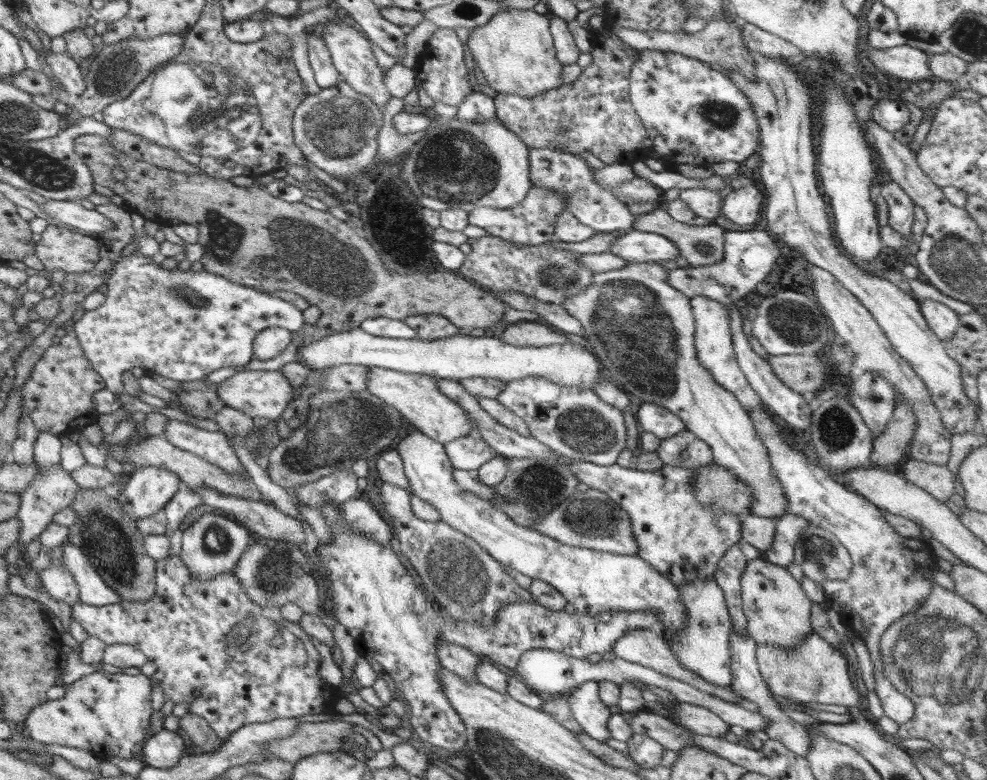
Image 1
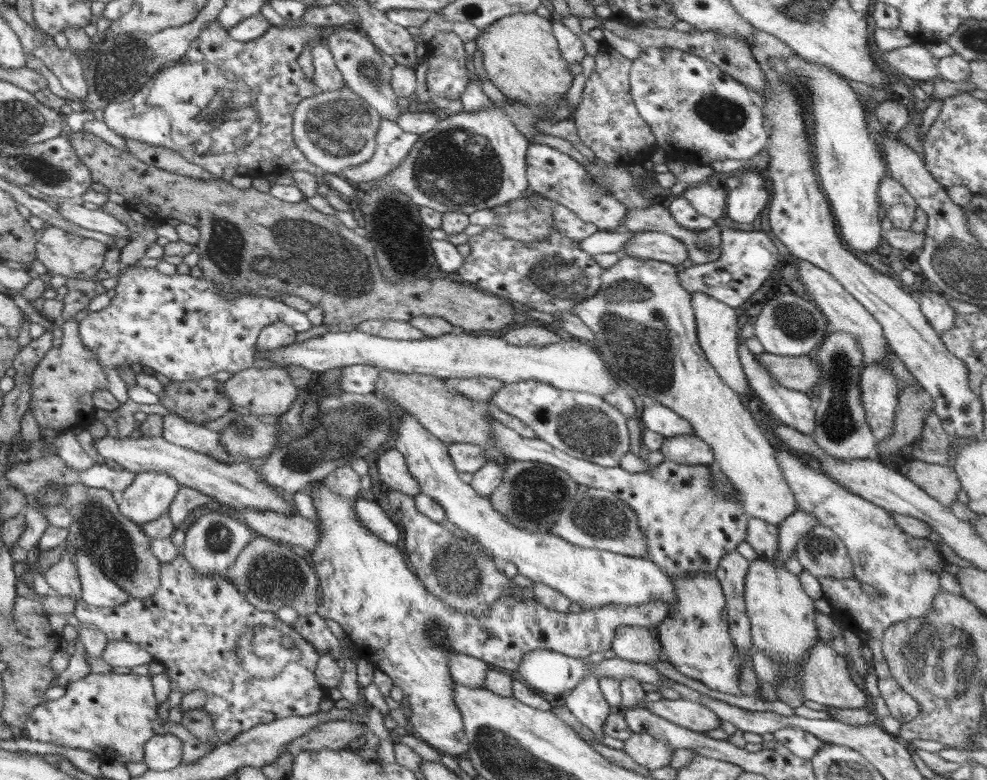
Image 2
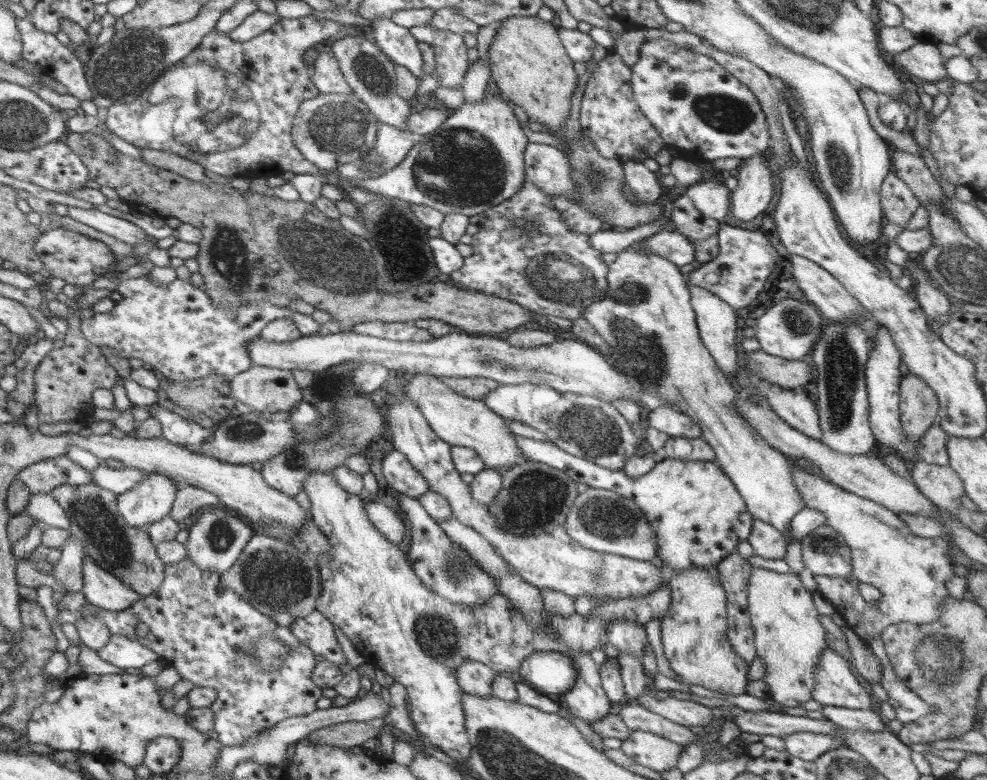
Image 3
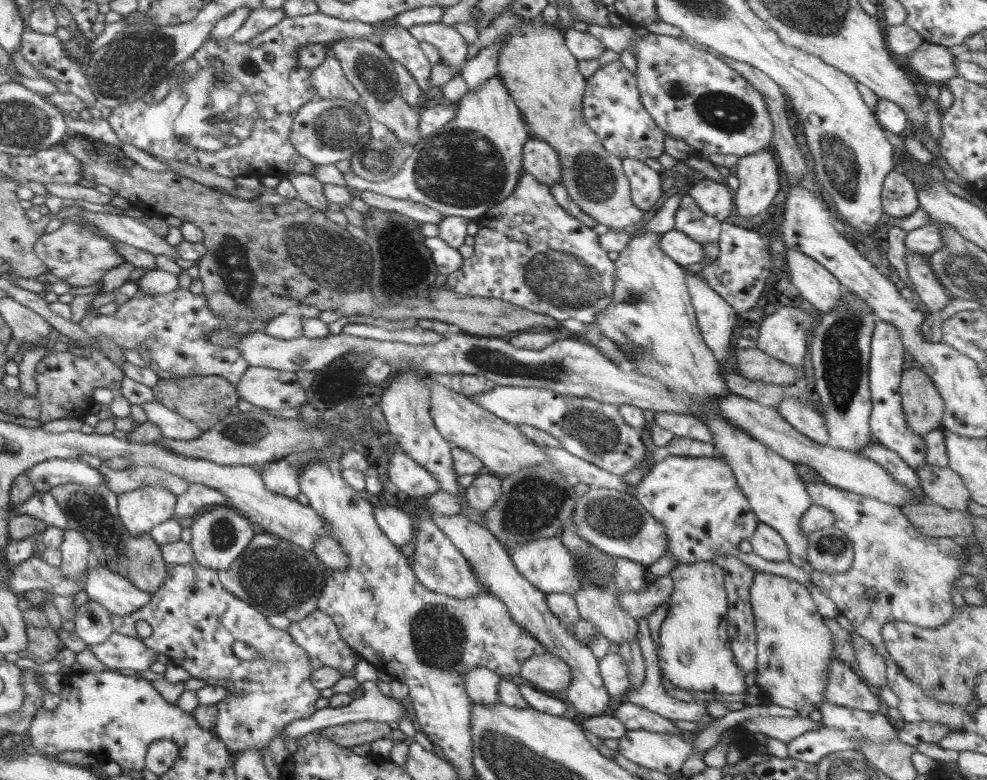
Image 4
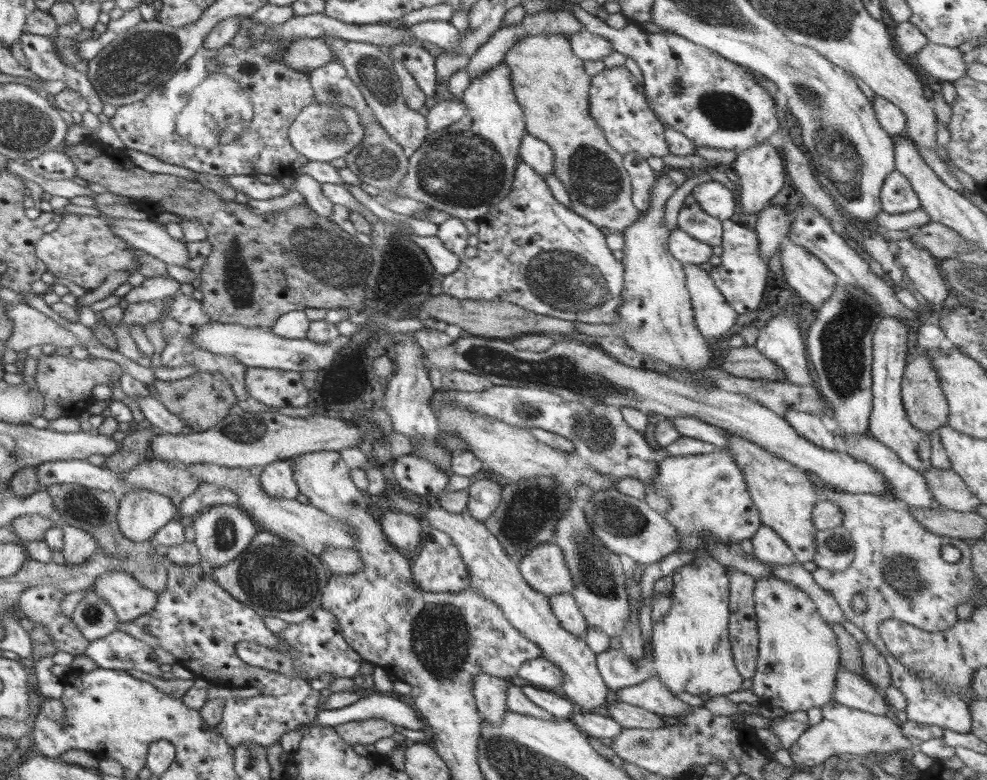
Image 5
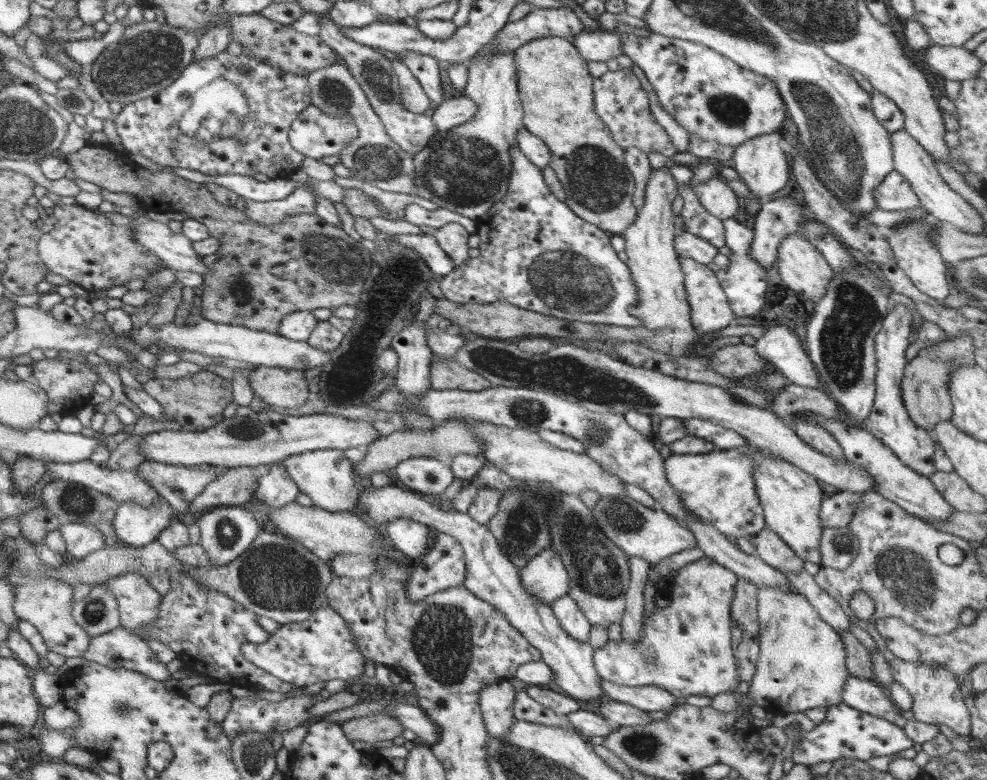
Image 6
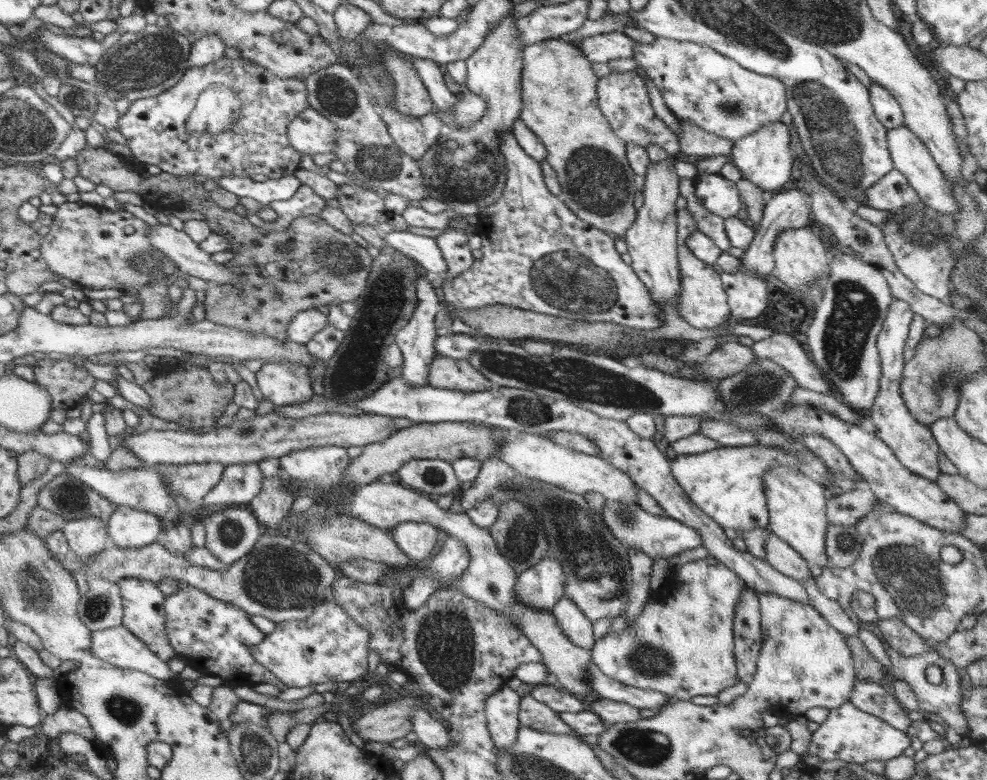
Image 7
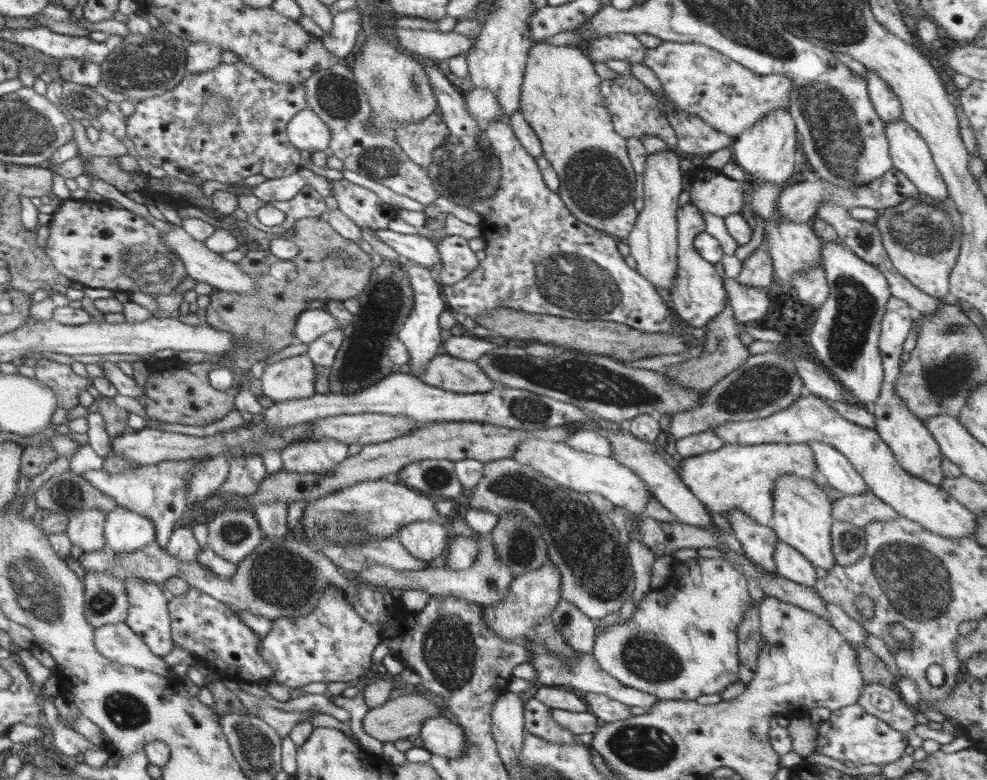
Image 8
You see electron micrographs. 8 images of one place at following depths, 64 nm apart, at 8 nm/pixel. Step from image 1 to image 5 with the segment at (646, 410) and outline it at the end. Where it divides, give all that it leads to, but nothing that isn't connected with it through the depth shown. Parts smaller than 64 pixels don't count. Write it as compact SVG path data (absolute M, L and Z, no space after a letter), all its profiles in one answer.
M666 417L676 427L676 430L688 438L695 438L702 442L713 444L716 450L726 449L729 438L727 432L720 427L706 424L702 419L694 417Z

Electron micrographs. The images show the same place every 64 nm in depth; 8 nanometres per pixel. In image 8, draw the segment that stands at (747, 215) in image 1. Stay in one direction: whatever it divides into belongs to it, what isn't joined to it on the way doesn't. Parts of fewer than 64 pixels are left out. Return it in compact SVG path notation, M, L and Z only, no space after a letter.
M788 106L768 113L767 117L758 119L749 129L744 130L734 139L731 146L732 160L741 166L752 183L768 182L772 186L786 184L794 174L796 165L796 125Z

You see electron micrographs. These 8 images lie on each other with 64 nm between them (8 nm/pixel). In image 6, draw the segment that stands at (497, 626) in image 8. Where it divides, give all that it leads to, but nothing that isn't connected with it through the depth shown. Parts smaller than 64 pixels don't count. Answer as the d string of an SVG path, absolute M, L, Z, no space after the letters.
M550 546L541 550L520 570L521 585L532 595L552 604L567 594L569 576L558 553Z

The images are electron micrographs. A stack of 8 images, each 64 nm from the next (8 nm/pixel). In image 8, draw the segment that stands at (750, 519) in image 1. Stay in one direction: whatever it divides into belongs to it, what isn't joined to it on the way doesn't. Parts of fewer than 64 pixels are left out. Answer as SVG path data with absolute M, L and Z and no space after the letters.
M785 542L776 543L774 554L777 574L805 587L813 587L817 576L815 566L795 548Z

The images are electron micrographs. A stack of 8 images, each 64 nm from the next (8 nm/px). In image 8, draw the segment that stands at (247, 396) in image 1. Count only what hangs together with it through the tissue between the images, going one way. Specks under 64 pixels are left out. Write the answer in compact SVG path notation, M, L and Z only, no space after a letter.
M306 354L265 365L260 383L263 394L274 403L308 398L315 391L315 364Z

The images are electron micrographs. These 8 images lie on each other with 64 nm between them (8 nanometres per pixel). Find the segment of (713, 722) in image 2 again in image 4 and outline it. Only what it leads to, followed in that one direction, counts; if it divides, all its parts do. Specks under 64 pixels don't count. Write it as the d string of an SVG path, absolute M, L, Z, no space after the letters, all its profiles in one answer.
M640 619L637 621L637 625L637 641L639 642L644 662L646 664L645 682L642 684L642 688L640 688L640 690L636 688L636 690L630 690L630 692L627 692L627 695L624 697L624 701L634 704L638 707L645 708L646 710L649 710L649 712L658 714L660 717L666 718L670 721L681 720L696 724L698 722L702 722L702 716L708 716L708 711L706 711L706 706L704 706L701 702L682 702L682 700L678 700L678 698L672 698L672 696L668 696L668 694L666 694L667 690L664 689L662 682L660 682L662 671L660 671L657 647L654 645L654 642L650 637L648 619Z

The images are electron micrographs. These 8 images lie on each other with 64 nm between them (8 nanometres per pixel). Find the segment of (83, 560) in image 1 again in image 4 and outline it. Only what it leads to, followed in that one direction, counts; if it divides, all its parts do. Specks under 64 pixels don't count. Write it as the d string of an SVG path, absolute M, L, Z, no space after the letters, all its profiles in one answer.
M93 562L87 568L87 577L83 590L90 599L98 601L111 614L128 616L141 606L146 606L151 593L137 589L132 582L121 574Z

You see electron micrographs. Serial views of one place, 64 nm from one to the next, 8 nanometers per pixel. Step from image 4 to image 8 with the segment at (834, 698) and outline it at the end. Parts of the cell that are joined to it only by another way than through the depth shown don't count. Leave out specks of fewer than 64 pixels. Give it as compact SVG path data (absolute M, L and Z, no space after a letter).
M864 684L862 695L858 697L856 704L862 706L866 713L872 714L904 734L912 732L916 727L916 710L906 706L896 690L882 684Z

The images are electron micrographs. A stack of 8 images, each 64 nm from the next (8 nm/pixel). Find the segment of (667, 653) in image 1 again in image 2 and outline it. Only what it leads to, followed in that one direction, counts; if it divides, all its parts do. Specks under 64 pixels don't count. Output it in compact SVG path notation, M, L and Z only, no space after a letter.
M625 626L612 636L611 649L617 658L640 664L654 666L660 661L668 661L666 653L650 629Z

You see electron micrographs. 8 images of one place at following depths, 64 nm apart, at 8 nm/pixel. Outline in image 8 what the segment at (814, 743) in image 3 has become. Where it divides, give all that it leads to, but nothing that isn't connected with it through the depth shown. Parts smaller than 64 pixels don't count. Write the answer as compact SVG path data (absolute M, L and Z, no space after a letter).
M857 704L832 711L828 721L820 723L817 730L815 752L836 760L851 760L856 764L878 764L896 762L908 746L906 734L894 730L886 722L866 713Z

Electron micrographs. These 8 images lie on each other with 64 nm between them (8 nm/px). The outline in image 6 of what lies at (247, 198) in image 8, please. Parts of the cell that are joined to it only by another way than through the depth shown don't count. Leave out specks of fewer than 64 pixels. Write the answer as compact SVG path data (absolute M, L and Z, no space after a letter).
M297 185L288 197L270 202L258 202L246 199L246 215L248 219L263 226L281 224L286 217L297 213L314 213L315 196L304 185Z

